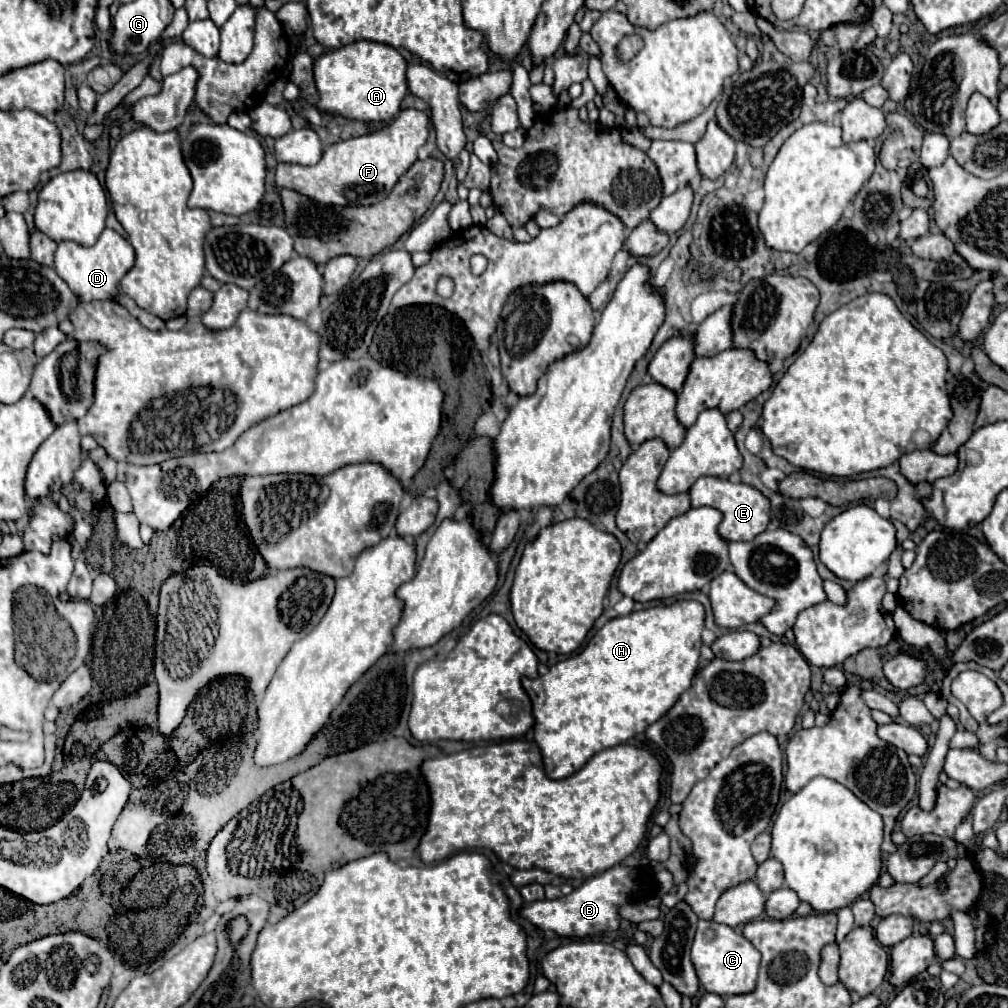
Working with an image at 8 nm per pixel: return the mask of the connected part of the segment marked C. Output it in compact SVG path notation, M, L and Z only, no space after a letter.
M699 921L691 947L691 961L695 965L701 985L709 993L737 995L755 989L761 953L751 945L751 941L747 941L739 931L731 929L729 925L721 925L715 921Z

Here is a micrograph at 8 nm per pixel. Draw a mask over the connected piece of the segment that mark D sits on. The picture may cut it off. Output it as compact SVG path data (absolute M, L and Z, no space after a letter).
M105 229L95 245L81 247L73 241L61 241L55 251L55 269L57 275L71 287L71 291L79 297L79 301L111 301L119 295L119 281L123 275L135 265L135 249L133 245L115 233L113 229Z

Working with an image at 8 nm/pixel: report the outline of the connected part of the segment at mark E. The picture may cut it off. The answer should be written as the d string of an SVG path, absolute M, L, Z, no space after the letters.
M699 477L695 481L695 485L689 489L691 493L691 507L715 507L723 513L723 523L719 525L719 533L723 539L727 541L751 541L755 535L763 533L769 525L769 499L755 489L753 485L747 485L743 481L733 483L729 479L721 479L721 477Z

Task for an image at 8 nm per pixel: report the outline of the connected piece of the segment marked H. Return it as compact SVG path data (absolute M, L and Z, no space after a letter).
M691 599L675 601L675 603L671 603L671 605L657 605L657 607L649 607L649 609L641 609L641 611L631 611L629 615L621 615L621 617L615 617L615 619L607 621L607 623L595 633L595 637L587 643L587 647L585 647L579 655L573 655L573 657L569 657L569 659L565 659L565 661L559 661L559 663L553 665L545 675L539 675L537 679L527 679L527 677L525 677L525 679L523 679L523 687L525 687L527 695L529 695L531 701L533 701L535 743L537 743L539 749L541 749L543 765L545 765L547 777L551 777L551 779L565 779L565 777L577 773L595 753L633 739L635 735L643 733L651 723L655 723L657 719L661 719L661 717L675 705L675 701L681 697L681 693L683 693L685 689L689 689L689 685L691 685L691 681L693 681L693 675L697 673L699 649L701 649L701 645L703 645L703 639L701 639L703 627L705 627L705 607L703 607L699 601L691 601Z

